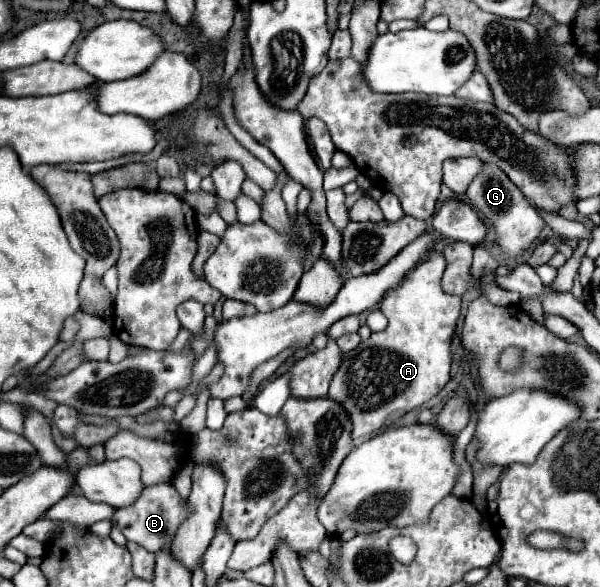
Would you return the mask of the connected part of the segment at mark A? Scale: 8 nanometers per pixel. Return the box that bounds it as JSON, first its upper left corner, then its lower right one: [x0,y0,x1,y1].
[329,254,461,438]

